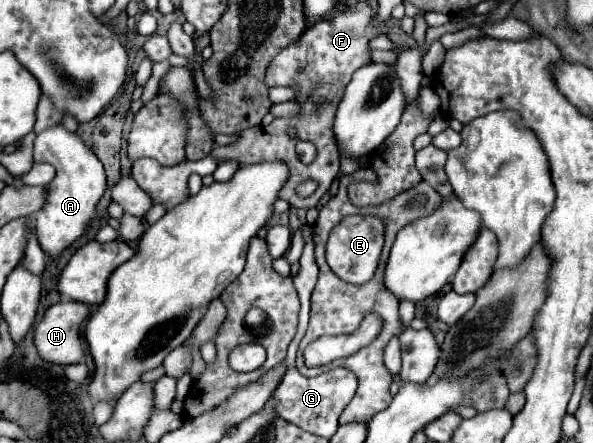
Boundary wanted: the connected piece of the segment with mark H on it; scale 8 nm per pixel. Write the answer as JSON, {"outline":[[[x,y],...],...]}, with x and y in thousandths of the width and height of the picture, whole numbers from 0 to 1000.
{"outline":[[[101,679],[88,693],[78,698],[71,725],[57,743],[57,779],[64,801],[91,824],[121,824],[121,819],[138,819],[142,815],[142,792],[138,792],[138,770],[135,770],[135,734],[148,716],[152,698],[142,684],[132,679]]]}

